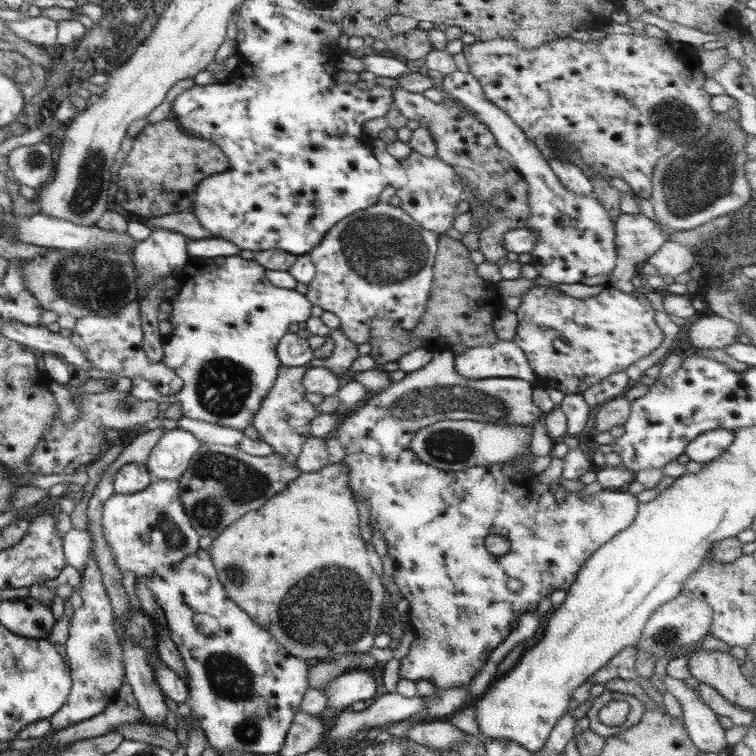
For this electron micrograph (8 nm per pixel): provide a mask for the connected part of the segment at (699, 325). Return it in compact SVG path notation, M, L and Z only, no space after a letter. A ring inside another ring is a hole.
M698 316L687 328L689 346L695 349L722 348L733 344L741 332L729 320L717 316Z

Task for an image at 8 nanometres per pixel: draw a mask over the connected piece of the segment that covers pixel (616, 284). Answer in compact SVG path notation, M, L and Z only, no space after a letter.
M621 213L615 219L614 231L617 258L606 284L627 294L636 290L631 283L631 278L637 274L639 264L659 250L659 247L668 240L667 233L664 233L655 221L639 213Z

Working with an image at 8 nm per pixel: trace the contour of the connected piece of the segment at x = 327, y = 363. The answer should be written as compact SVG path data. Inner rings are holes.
M339 328L331 330L329 338L333 341L333 352L325 358L323 368L343 379L351 363L359 356L357 344L353 344Z

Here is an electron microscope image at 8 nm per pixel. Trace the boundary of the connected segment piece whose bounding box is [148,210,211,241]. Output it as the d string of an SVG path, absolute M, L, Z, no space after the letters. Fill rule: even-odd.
M191 210L179 211L173 214L161 215L159 217L149 217L151 228L163 228L163 230L173 230L177 234L185 237L186 240L199 240L211 236L207 230L197 222Z

